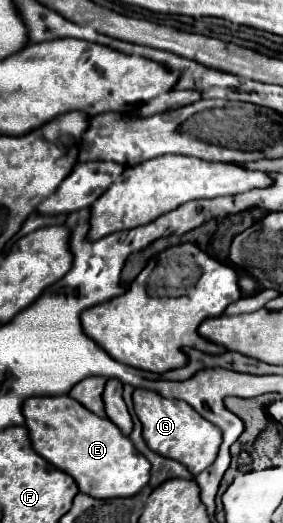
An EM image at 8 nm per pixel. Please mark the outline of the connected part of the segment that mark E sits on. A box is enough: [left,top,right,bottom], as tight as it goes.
[22,396,150,498]

